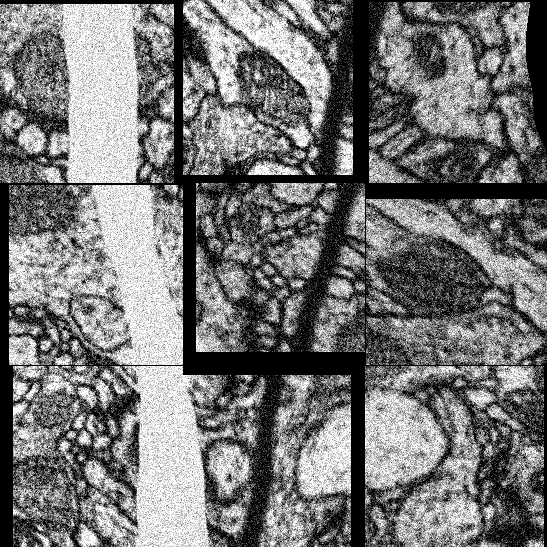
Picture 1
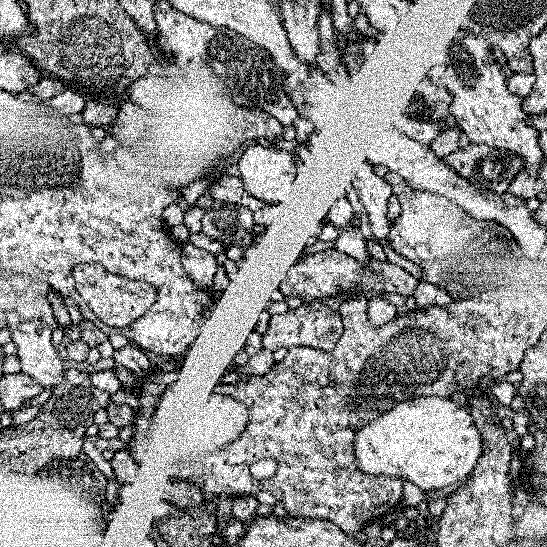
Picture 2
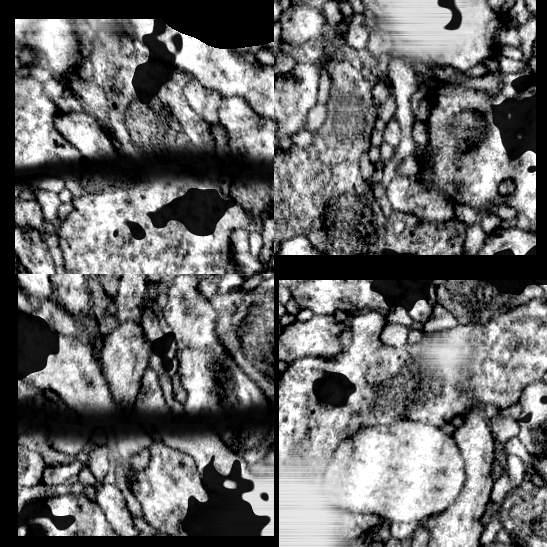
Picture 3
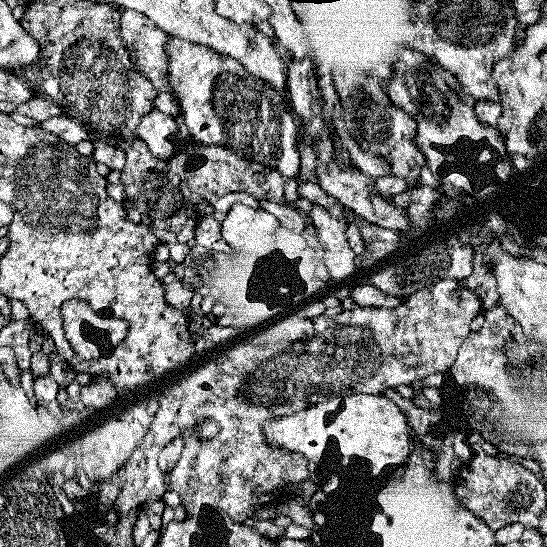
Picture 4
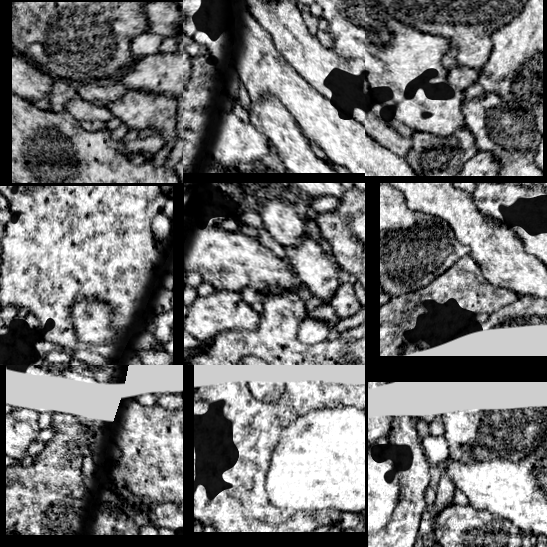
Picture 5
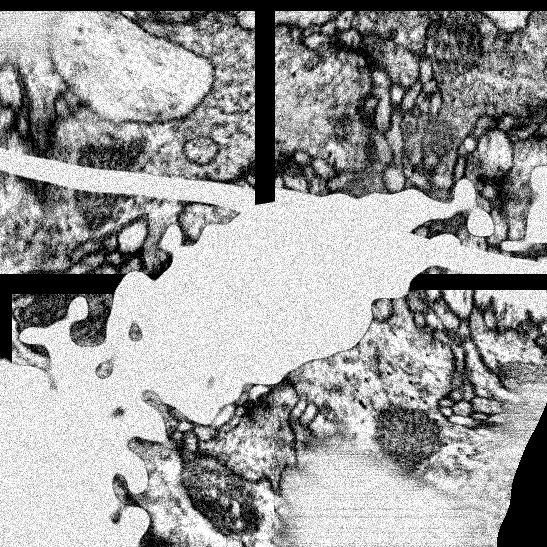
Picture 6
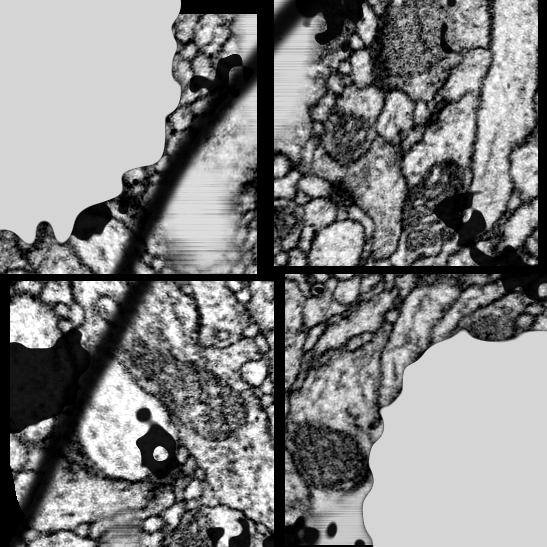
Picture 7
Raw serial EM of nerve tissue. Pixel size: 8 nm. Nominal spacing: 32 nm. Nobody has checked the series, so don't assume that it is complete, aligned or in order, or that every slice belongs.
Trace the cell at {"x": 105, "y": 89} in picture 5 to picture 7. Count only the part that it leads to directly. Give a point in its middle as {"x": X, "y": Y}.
{"x": 361, "y": 70}

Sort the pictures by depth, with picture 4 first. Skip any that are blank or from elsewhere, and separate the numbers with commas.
4, 7, 2, 1, 3, 6, 5

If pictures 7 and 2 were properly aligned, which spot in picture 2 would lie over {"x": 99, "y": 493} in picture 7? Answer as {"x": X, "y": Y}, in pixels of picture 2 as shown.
{"x": 485, "y": 484}

